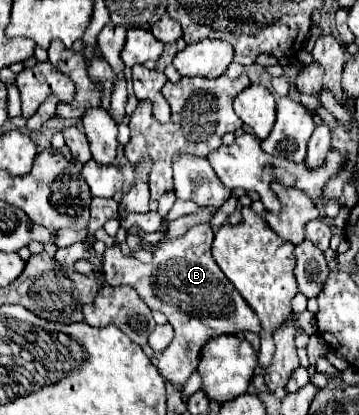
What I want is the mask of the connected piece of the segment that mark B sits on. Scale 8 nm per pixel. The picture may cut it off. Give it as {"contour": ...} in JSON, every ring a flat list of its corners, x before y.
{"contour":[[196,225,182,237,170,239,156,249,154,259,148,265,140,263,132,255,124,255,118,245,108,247,102,259,102,273,108,285,132,285,142,301,146,301,150,309,162,311,174,327,172,343,164,351,154,353,150,361,168,383,178,387,182,387,196,370,200,349,210,337,220,333,238,335,244,331,260,335,258,315,234,289,210,255,212,237,214,233,210,225]]}

